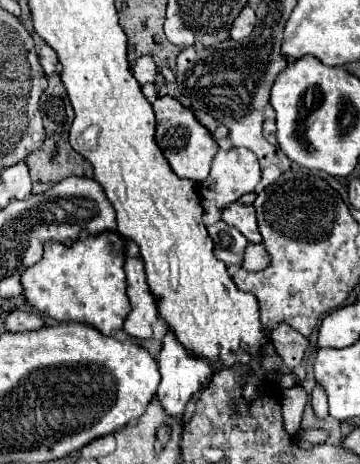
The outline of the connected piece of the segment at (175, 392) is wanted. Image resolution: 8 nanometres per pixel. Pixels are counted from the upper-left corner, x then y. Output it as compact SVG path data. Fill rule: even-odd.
M167 328L167 334L163 338L163 348L159 352L159 358L157 358L157 364L159 364L159 372L161 372L161 384L159 384L159 390L157 390L157 398L161 400L165 412L173 418L181 418L183 416L183 410L185 410L185 404L187 400L197 392L201 390L203 386L207 386L207 382L211 380L213 372L209 368L209 364L201 358L195 358L177 338L175 338L175 332L171 328Z

